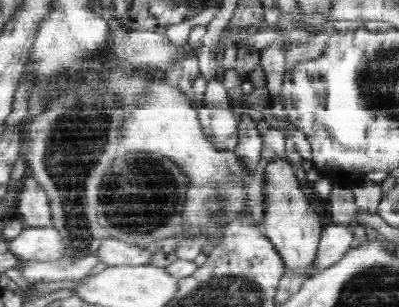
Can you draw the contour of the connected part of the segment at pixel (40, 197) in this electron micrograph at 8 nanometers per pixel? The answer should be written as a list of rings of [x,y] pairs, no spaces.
[[[33,177],[21,179],[19,185],[19,197],[16,201],[18,215],[24,225],[27,226],[50,226],[50,202],[46,191]]]

